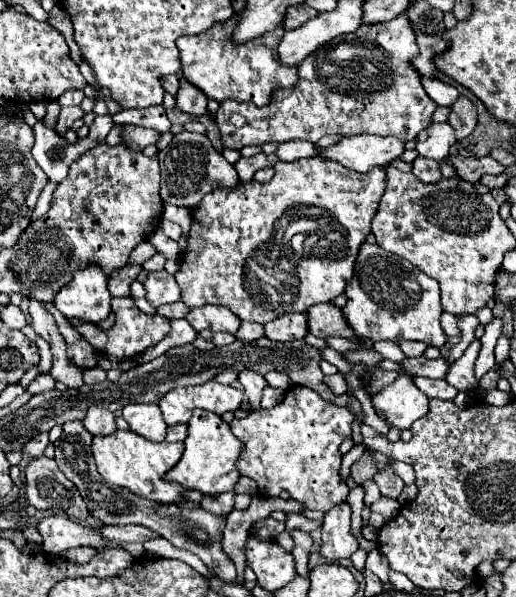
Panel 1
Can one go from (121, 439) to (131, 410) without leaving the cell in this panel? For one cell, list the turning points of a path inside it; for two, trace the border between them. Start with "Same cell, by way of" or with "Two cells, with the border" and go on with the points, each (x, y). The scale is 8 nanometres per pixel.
Two cells, with the border (130, 429), (136, 432), (136, 434), (139, 434), (140, 436), (146, 438), (146, 440), (151, 440), (152, 442), (157, 443), (165, 441)

